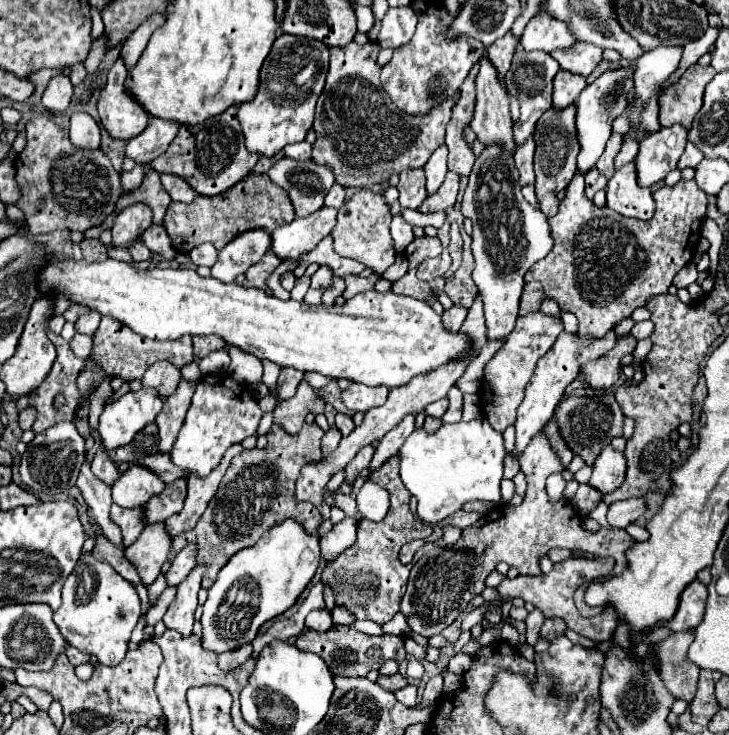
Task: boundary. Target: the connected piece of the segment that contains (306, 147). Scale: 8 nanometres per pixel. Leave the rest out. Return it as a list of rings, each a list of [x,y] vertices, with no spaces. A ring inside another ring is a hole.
[[[304,140],[300,144],[292,144],[284,148],[284,156],[296,158],[296,160],[308,160],[310,158],[310,144]]]

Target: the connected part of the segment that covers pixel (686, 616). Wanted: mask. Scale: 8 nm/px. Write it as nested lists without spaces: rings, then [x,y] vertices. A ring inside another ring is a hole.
[[[692,580],[692,582],[684,588],[684,592],[682,592],[678,610],[676,610],[676,614],[672,616],[672,620],[658,622],[656,626],[652,626],[652,628],[648,628],[648,630],[656,630],[656,628],[662,628],[662,626],[672,628],[674,632],[696,628],[696,626],[702,622],[702,618],[704,618],[706,598],[708,598],[706,586],[704,586],[702,582],[698,582],[698,580]]]

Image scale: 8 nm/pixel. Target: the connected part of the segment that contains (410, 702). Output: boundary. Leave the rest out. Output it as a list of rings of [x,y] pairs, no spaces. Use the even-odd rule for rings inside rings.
[[[406,686],[402,690],[396,692],[396,698],[404,704],[404,706],[416,706],[416,686]]]

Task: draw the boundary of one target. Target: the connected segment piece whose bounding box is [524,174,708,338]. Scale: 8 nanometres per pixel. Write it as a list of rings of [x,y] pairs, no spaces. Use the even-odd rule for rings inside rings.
[[[578,174],[568,184],[558,214],[548,220],[554,238],[554,248],[546,258],[536,262],[528,270],[524,280],[542,282],[546,298],[556,300],[562,310],[574,312],[580,320],[578,334],[602,338],[612,326],[628,318],[638,306],[644,306],[644,302],[650,296],[668,292],[674,276],[686,264],[690,264],[690,258],[694,258],[694,250],[700,240],[700,228],[702,222],[706,220],[706,208],[708,208],[706,194],[696,186],[694,180],[690,182],[680,180],[674,186],[664,184],[660,190],[652,192],[652,196],[658,202],[658,210],[652,216],[652,220],[640,222],[640,220],[628,220],[626,216],[606,216],[606,208],[598,208],[594,202],[586,198],[584,174]]]

